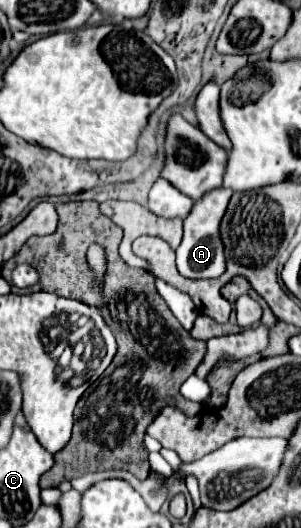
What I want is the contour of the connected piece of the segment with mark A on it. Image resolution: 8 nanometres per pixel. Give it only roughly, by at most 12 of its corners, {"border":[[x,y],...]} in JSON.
{"border":[[209,190],[183,220],[185,278],[225,272],[219,224],[233,190]]}

